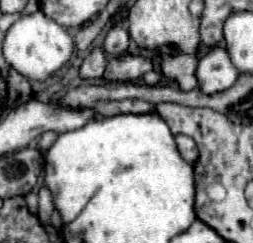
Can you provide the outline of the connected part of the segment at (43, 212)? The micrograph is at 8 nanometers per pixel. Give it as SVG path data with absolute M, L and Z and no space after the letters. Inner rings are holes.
M40 188L40 204L38 204L38 218L42 220L44 226L50 224L50 216L54 212L54 204L52 204L52 196L48 188Z

